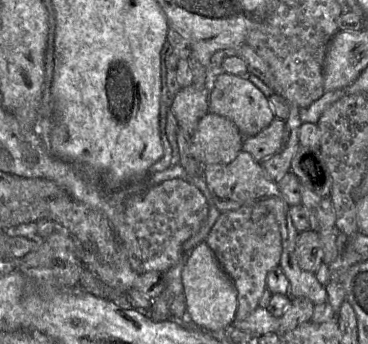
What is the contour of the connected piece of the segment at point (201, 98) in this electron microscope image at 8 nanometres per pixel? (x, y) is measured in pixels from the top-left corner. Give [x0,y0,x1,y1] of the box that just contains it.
[171,85,208,133]

